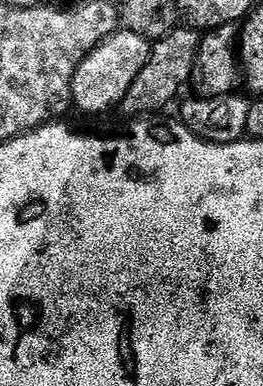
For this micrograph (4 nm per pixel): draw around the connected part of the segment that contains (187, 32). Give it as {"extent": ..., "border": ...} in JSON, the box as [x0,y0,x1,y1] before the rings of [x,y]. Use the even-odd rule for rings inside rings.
{"extent":[119,26,201,118],"border":[[[177,26],[163,39],[156,41],[143,70],[139,70],[135,82],[131,82],[131,90],[127,90],[127,94],[121,100],[119,112],[122,112],[125,118],[137,118],[142,114],[160,113],[160,108],[167,107],[173,99],[176,101],[182,95],[181,87],[184,84],[188,85],[192,79],[197,49],[200,46],[201,36],[189,26]]]}

